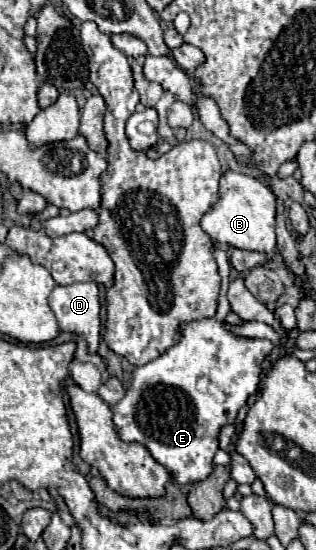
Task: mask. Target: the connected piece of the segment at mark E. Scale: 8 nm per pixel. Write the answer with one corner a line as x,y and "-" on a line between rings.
216,247
213,255
222,279
216,314
200,322
180,324
178,342
162,356
138,366
126,396
112,408
120,438
144,444
176,484
200,482
212,474
220,428
236,422
240,408
260,384
262,362
274,348
270,340
236,336
226,328
231,264
228,254

